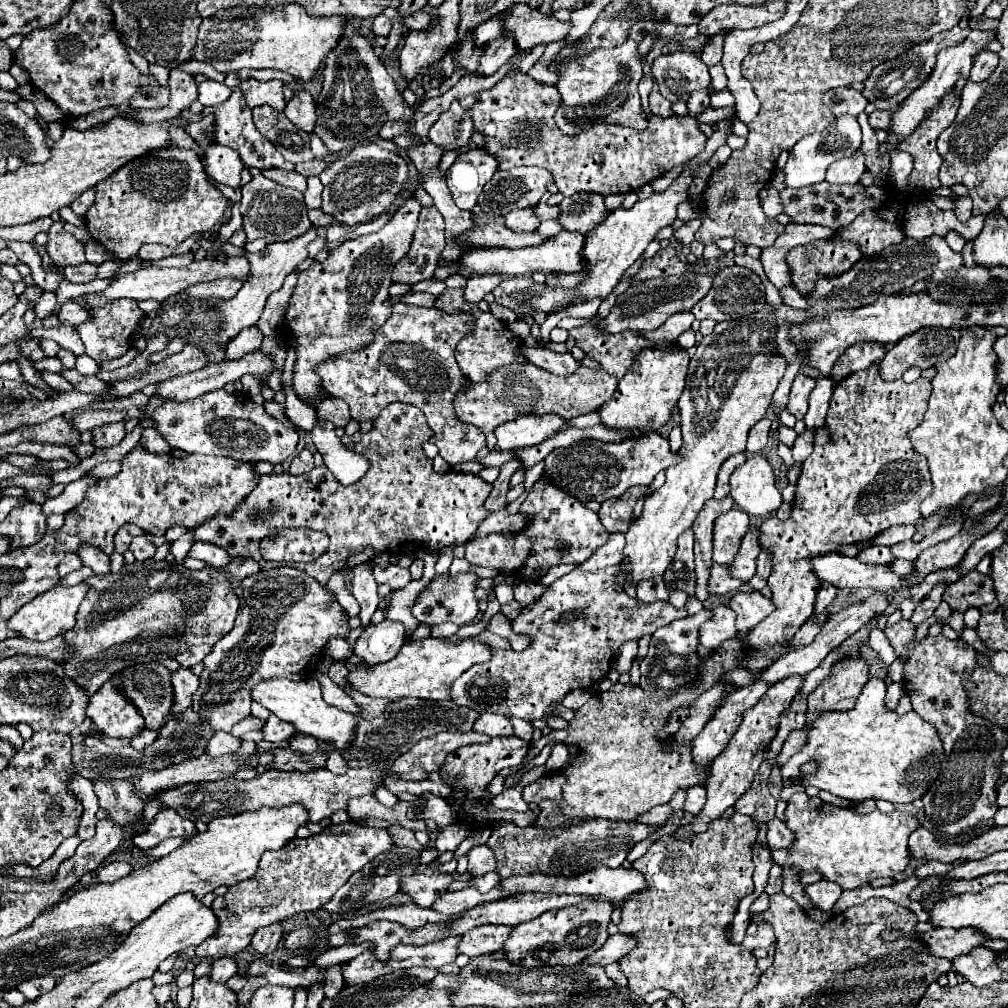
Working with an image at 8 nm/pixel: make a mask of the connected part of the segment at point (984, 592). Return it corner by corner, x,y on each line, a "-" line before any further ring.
977,569
965,573
959,581
955,583
949,583
945,587
945,593
943,593
943,601
949,603
949,607
953,611
959,611
959,613
965,613
969,607
981,607
981,605
989,605
995,601
995,589
993,589
993,579
991,575
983,575
979,573

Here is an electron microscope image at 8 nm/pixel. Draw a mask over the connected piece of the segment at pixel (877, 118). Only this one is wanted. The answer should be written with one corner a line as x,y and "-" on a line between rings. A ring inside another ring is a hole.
889,109
889,111
873,111
871,115
869,115
869,123
871,123
871,127
873,129
887,129
889,127
889,115
893,113
895,109

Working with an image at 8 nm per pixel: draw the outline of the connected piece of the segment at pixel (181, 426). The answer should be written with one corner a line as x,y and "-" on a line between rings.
225,389
203,393
201,397
177,403
167,401
155,413
157,429
171,447
187,453
223,455
237,461
271,461
283,463
295,453
297,431
271,417
263,405
257,405
245,395
229,395

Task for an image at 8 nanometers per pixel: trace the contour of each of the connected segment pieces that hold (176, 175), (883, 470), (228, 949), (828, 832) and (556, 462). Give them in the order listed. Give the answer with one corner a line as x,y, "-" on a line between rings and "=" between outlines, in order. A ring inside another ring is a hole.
179,147
153,149
95,185
97,199
85,215
85,227
119,259
131,259
145,243
177,247
193,233
211,231
221,219
227,197
207,181
195,151
=
873,363
865,371
851,373
849,377
841,379
835,385
831,405
825,417
827,429
819,427
813,431
815,433
813,453
801,465
801,477
795,489
791,517
777,523
761,523
759,527
759,543
763,547
769,547
769,551
773,551
773,571
769,575
767,585
773,591
771,599
777,609
767,619
763,619
753,631
749,631
747,645
759,649
761,653
749,657
745,661
745,669
763,671
775,659
785,655
789,641
793,639
797,629
805,623
805,619
811,617
815,609
813,605
815,605
817,587
819,587
819,579
813,575
813,569
809,567
809,559
813,555
835,551
839,545
869,541
875,535
879,535
883,529
889,529
893,525
919,521
921,517
919,505
931,493
931,479
929,479
929,467
925,463
925,457
913,451
907,431
911,431
921,423
923,413
927,411
929,395
931,395
929,379
917,379
913,383
905,383
903,379
883,381
879,375
879,363
-
857,387
861,387
863,393
857,393
=
349,819
345,823
325,827
319,835
291,839
281,851
265,851
259,861
259,869
251,879
231,885
225,895
213,901
211,909
219,919
219,931
205,939
197,947
195,955
199,959
235,957
239,951
247,949
257,927
289,919
303,911
321,909
353,873
361,871
369,861
391,847
393,837
387,829
369,827
363,821
=
797,791
787,801
785,823
793,831
795,841
787,849
773,851
773,859
781,867
793,867
801,873
819,871
825,881
837,883
841,889
861,887
877,877
893,877
909,865
907,839
919,827
911,813
893,811
885,815
873,811
867,815
851,807
835,807
819,797
809,797
=
645,433
637,439
625,439
619,443
605,443
599,439
583,439
571,447
555,449
545,457
543,481
553,483
561,491
573,495
581,503
619,497
635,485
651,485
655,475
661,469
667,469
679,461
679,455
673,455
669,441
659,433

